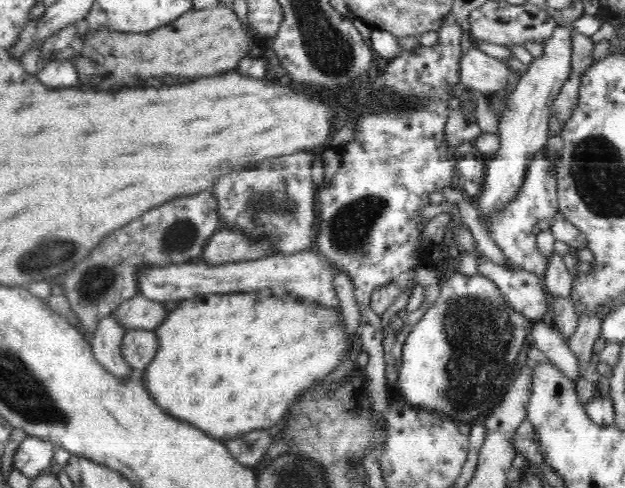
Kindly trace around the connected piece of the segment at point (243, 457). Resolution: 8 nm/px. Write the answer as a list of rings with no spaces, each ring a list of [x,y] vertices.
[[[265,428],[253,430],[239,438],[225,440],[223,444],[242,465],[253,469],[262,460],[267,448],[271,446],[271,434]]]

